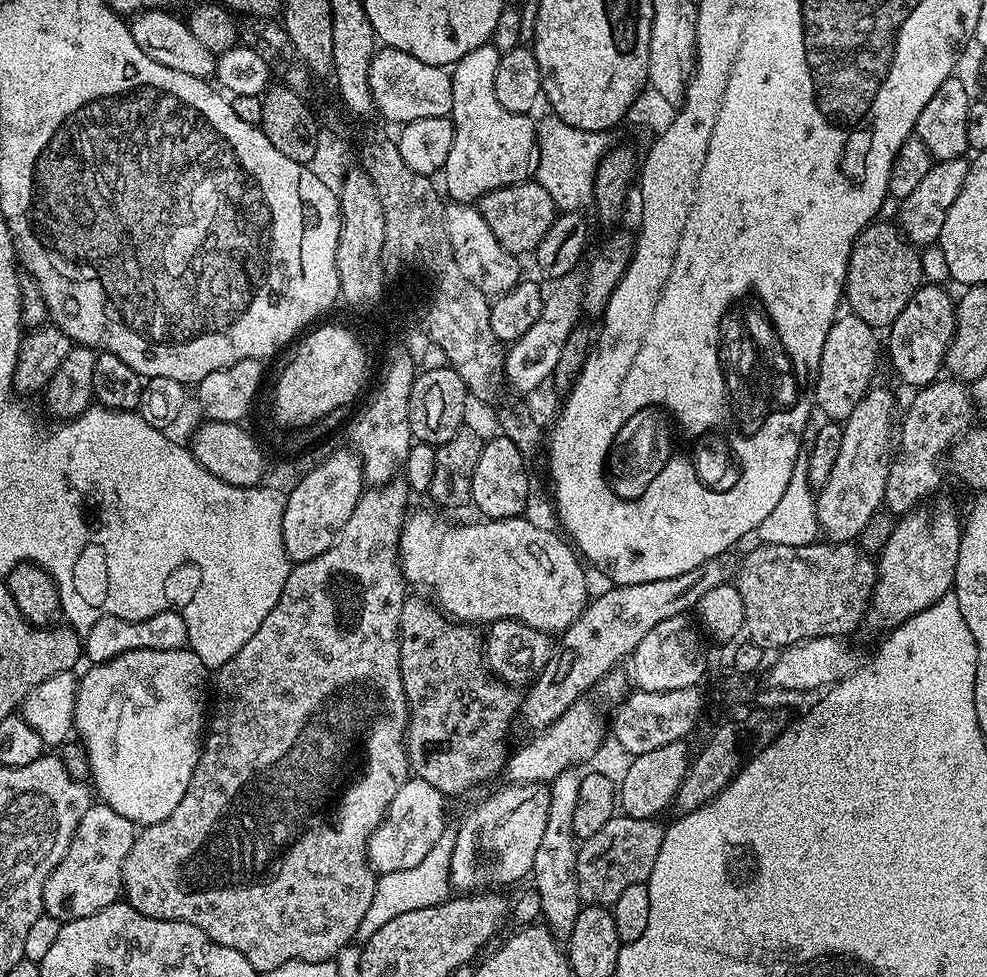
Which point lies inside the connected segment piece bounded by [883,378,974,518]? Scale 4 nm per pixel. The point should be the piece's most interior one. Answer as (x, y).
(941, 412)

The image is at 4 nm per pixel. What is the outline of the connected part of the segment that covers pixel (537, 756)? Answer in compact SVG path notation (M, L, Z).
M582 698L562 714L548 728L543 729L529 744L524 744L520 749L509 755L506 765L507 779L513 784L538 784L551 782L558 773L575 769L576 764L584 764L596 756L604 736L606 740L606 724L596 717L592 709L591 699Z

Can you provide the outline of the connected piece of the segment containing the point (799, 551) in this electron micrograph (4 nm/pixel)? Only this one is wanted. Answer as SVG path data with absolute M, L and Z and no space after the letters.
M813 542L802 546L774 546L773 544L757 543L756 548L752 548L744 556L744 561L738 564L738 571L734 576L734 585L741 595L742 605L745 611L744 627L749 641L756 643L762 649L783 650L798 644L802 640L815 638L818 636L834 636L837 638L848 638L848 635L855 630L859 624L863 625L866 620L866 613L872 603L872 591L876 585L876 564L869 553L861 550L855 543L837 544L835 542Z

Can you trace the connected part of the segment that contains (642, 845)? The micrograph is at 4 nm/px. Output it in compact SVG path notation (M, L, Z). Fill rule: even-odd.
M617 814L587 840L576 857L576 871L581 881L586 882L586 896L591 903L614 905L628 887L648 881L658 850L662 850L665 825L660 822L656 818L647 820Z

